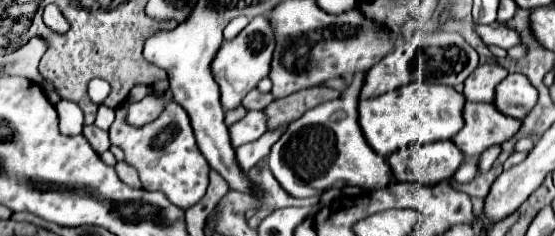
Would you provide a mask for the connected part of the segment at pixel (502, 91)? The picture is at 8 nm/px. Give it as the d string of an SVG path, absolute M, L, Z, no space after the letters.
M519 73L507 75L497 87L495 87L495 101L493 105L497 111L501 111L507 117L523 119L533 105L537 103L537 91L529 83L527 77Z

